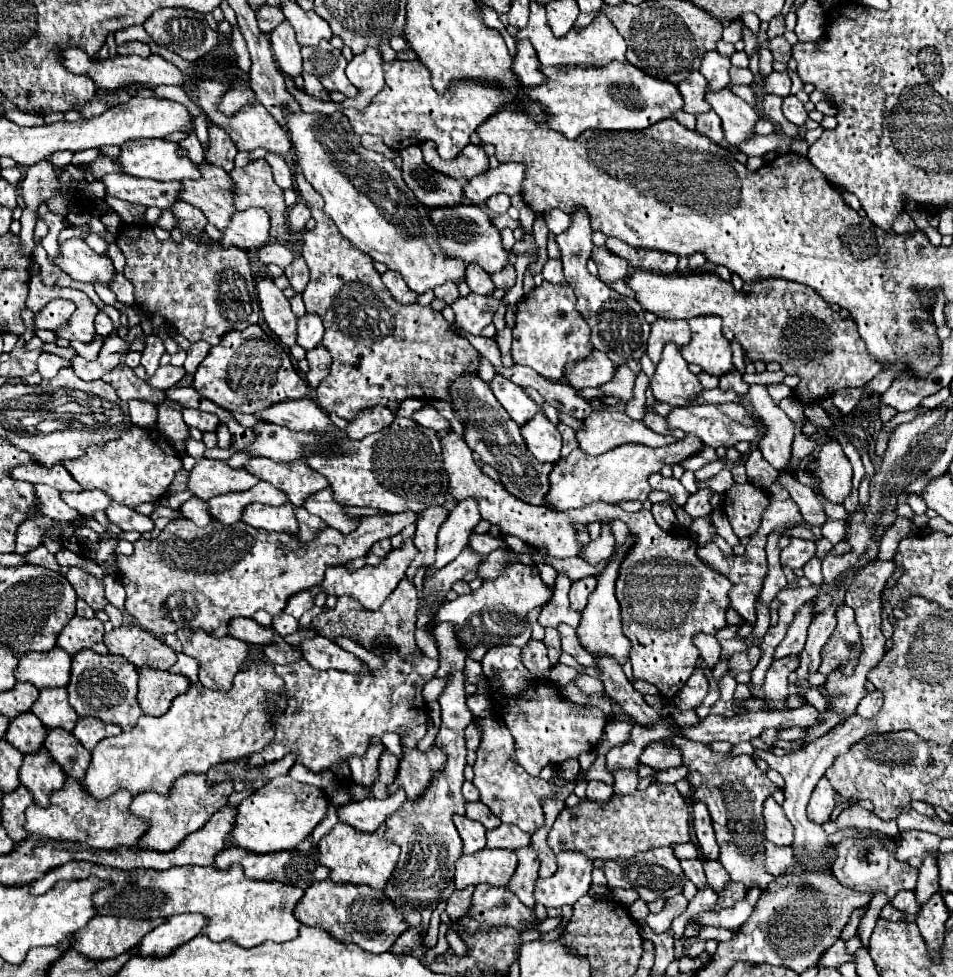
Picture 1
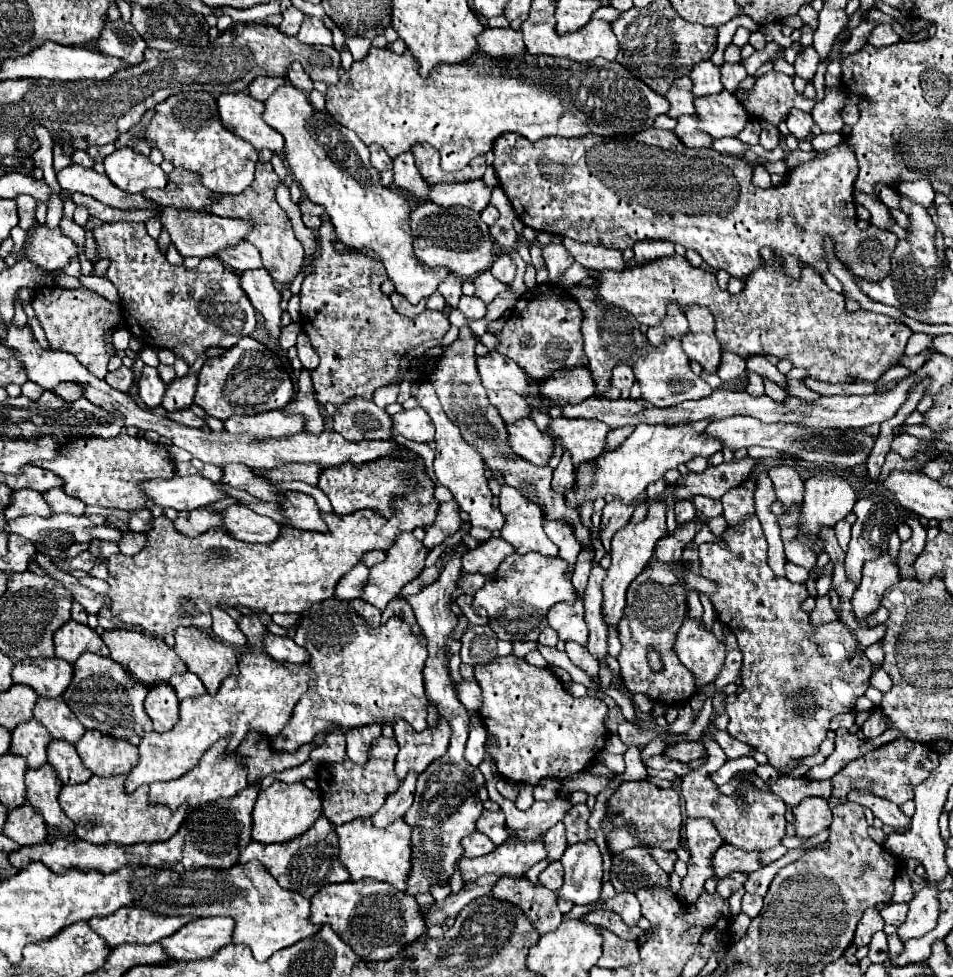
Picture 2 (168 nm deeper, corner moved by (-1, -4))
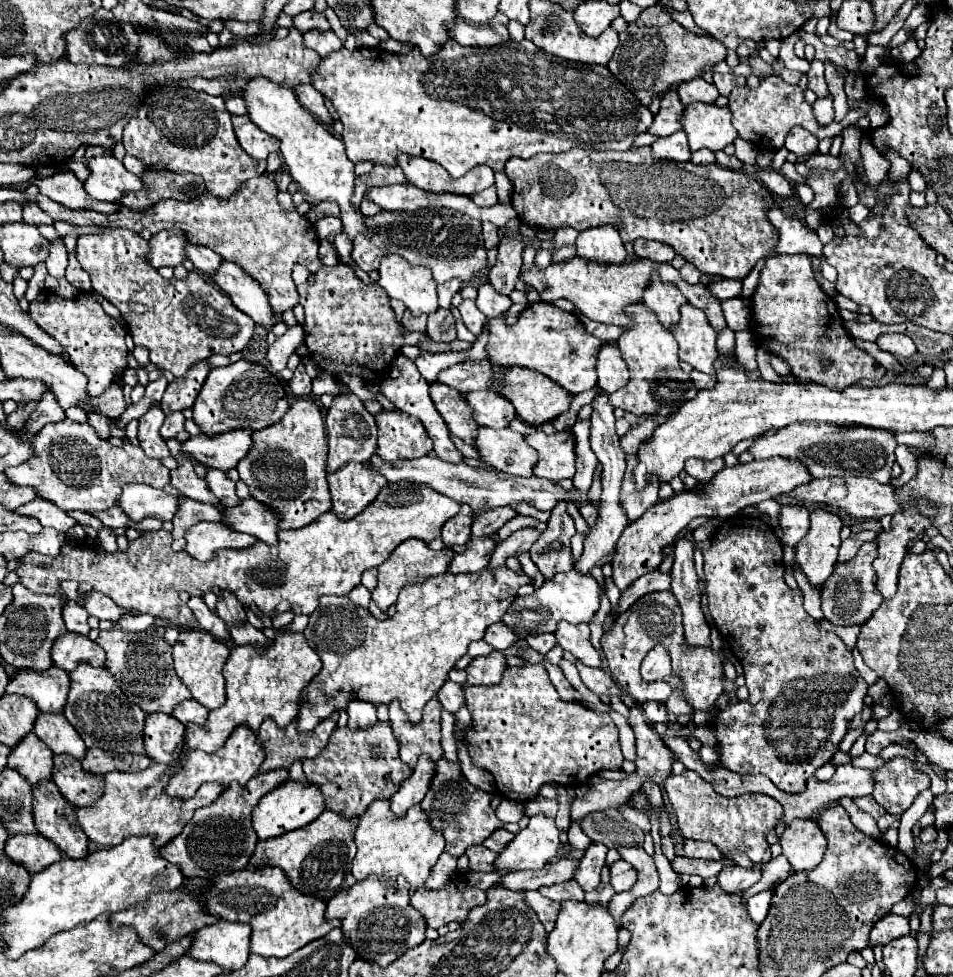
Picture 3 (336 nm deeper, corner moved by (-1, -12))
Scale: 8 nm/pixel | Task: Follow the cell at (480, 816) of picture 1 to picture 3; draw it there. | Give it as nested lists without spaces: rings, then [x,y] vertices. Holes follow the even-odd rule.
[[[499,829],[499,831],[495,831],[489,839],[485,839],[483,845],[485,845],[487,849],[495,851],[495,853],[501,853],[511,839],[513,839],[513,833],[509,833],[509,831],[505,831],[505,829]]]

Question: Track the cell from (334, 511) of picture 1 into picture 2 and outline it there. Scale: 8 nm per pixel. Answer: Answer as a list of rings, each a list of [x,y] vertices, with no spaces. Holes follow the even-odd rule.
[[[287,491],[285,497],[287,501],[281,507],[291,527],[307,529],[307,531],[321,531],[321,533],[327,531],[327,523],[321,519],[321,511],[311,495],[299,493],[299,491]]]

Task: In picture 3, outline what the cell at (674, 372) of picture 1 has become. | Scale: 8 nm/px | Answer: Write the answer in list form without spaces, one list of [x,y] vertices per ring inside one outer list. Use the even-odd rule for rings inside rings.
[[[643,301],[635,305],[627,305],[625,315],[631,319],[631,325],[617,339],[617,345],[629,367],[629,381],[625,387],[609,395],[611,407],[635,413],[639,417],[639,415],[647,415],[647,401],[655,401],[655,413],[677,411],[685,401],[697,395],[697,389],[689,379],[689,375],[679,367],[675,337],[667,329],[663,329],[663,325],[655,319],[655,315],[647,311]]]

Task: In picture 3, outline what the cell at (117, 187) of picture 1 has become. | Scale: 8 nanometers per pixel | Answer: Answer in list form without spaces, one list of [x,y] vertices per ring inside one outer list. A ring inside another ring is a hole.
[[[55,173],[49,177],[31,177],[31,185],[39,189],[41,195],[69,207],[69,209],[95,209],[103,213],[115,213],[119,209],[117,203],[103,203],[91,199],[83,189],[83,183],[73,173]]]

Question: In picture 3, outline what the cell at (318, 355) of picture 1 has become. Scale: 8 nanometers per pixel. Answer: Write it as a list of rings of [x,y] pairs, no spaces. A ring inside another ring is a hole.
[[[295,399],[283,419],[255,431],[251,451],[239,461],[239,479],[249,487],[251,497],[267,503],[279,513],[279,529],[301,529],[331,509],[327,487],[327,443],[325,423],[317,405],[309,399]]]

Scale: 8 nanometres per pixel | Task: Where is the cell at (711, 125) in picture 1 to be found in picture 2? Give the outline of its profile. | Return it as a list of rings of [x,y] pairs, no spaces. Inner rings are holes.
[[[683,115],[683,117],[679,117],[679,125],[675,127],[677,137],[687,147],[711,147],[713,145],[711,135],[703,135],[703,131],[699,131],[697,123],[699,121],[695,119],[695,115]]]

